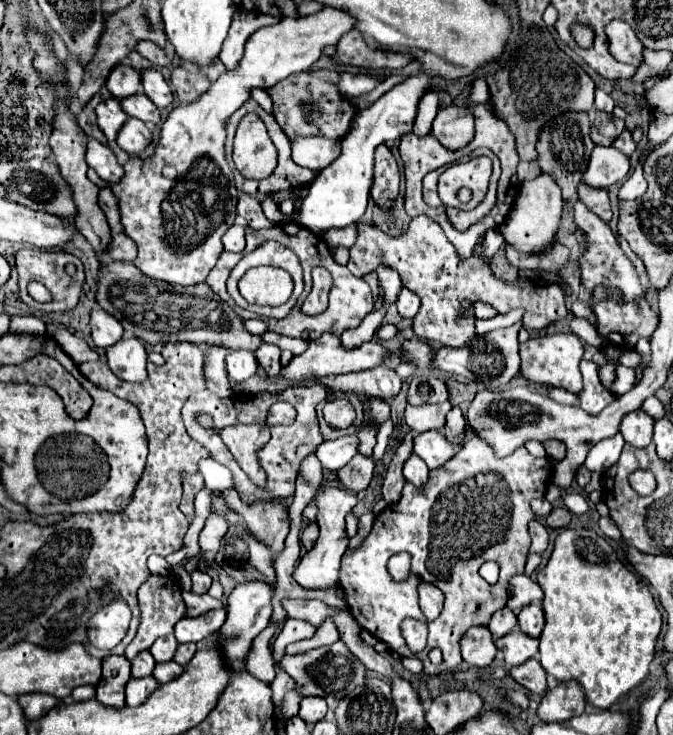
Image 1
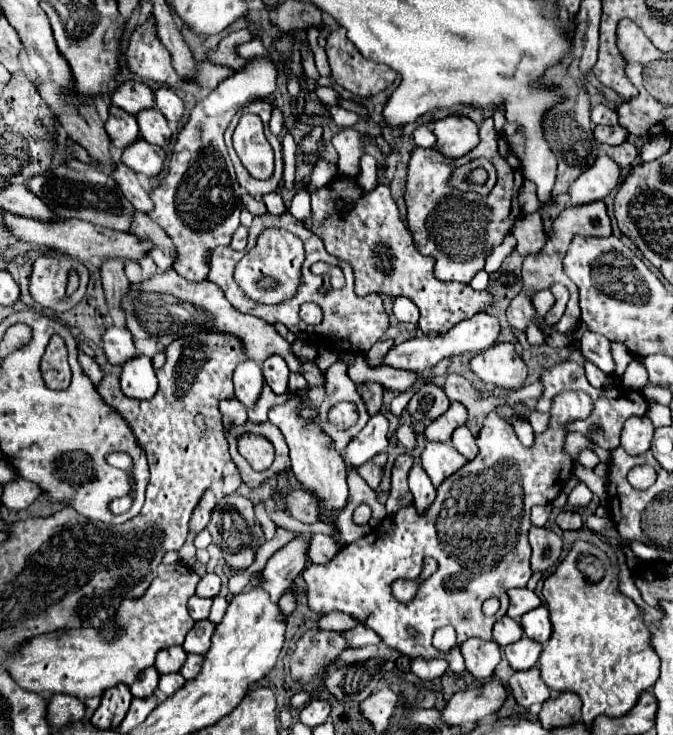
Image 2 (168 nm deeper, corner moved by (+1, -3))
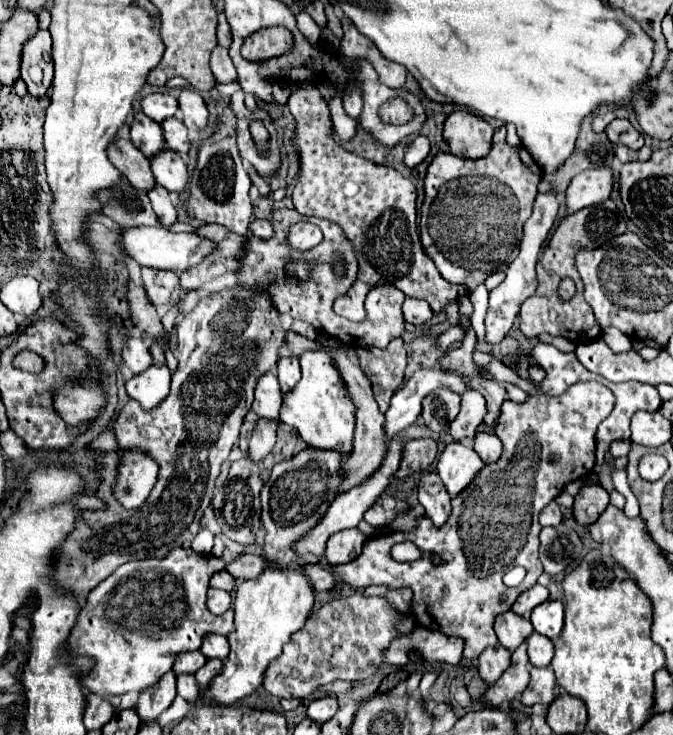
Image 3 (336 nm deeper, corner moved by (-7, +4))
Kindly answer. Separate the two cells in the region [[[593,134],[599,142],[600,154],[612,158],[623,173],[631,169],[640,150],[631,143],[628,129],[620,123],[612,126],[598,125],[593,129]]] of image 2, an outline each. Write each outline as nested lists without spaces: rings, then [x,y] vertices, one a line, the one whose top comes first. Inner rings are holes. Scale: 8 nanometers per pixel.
[[[620,123],[612,126],[598,125],[593,129],[594,139],[599,143],[608,144],[609,146],[620,146],[622,143],[630,140],[628,129]]]
[[[630,140],[622,143],[620,146],[609,146],[604,143],[599,143],[599,146],[600,154],[612,158],[613,162],[616,162],[616,165],[619,166],[623,173],[631,169],[640,151]]]

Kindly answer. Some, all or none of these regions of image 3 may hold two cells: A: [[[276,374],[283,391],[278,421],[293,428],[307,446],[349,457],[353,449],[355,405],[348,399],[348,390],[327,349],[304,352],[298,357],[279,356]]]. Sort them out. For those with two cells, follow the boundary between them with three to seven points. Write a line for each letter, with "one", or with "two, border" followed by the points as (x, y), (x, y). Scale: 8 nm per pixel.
A: two, border (298, 357), (300, 378), (293, 387), (283, 392)

